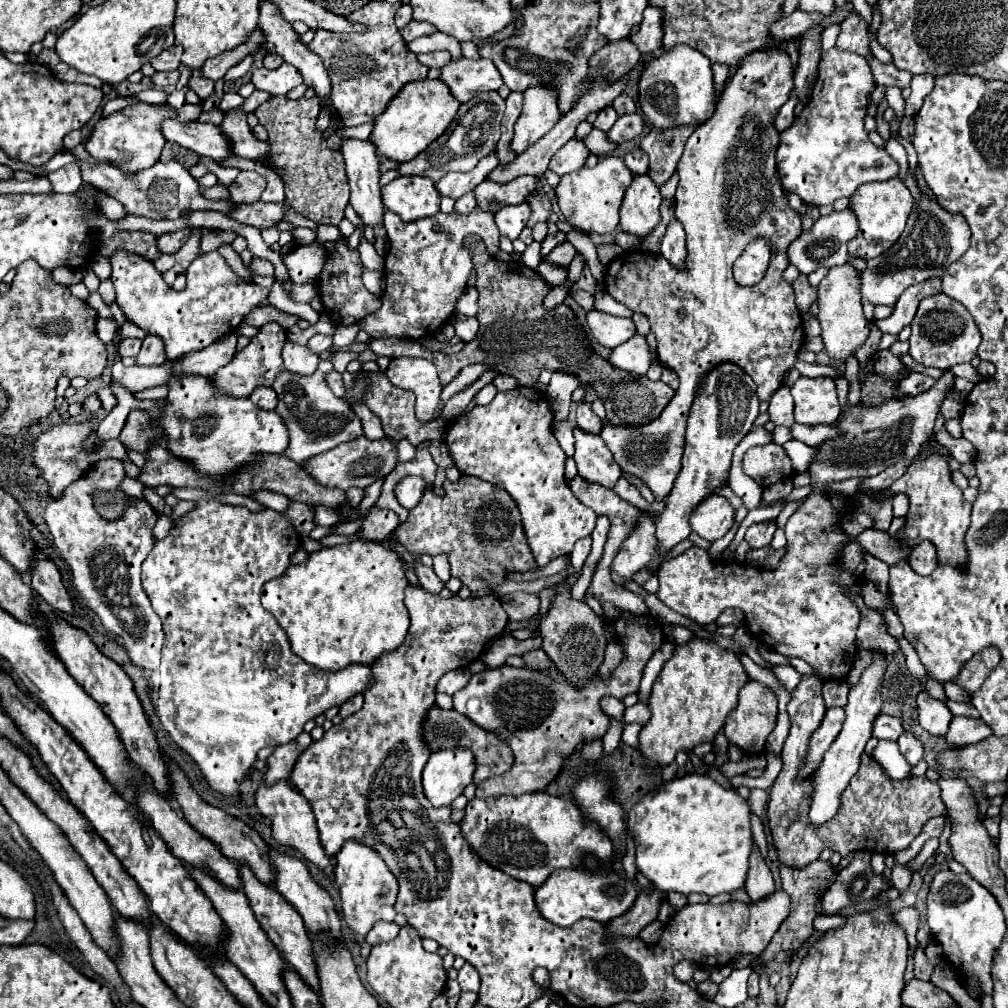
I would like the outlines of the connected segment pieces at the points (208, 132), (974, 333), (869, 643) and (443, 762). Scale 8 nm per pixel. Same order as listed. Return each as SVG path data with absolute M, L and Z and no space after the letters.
M166 118L162 122L162 134L168 142L180 144L198 156L208 156L220 162L230 156L230 148L224 142L224 136L218 126L202 124L202 122L178 122L174 118Z
M936 294L920 302L918 312L912 320L910 336L910 356L916 362L940 370L950 370L954 364L970 362L976 356L980 342L982 342L980 330L976 328L970 312L960 302L948 298L946 294Z
M850 596L851 600L858 606L861 613L860 626L858 626L858 634L856 634L856 644L858 648L884 648L886 654L894 654L900 650L898 640L892 638L886 632L886 625L883 616L876 610L868 608L861 596Z
M468 748L438 750L430 756L422 774L424 794L432 806L452 804L472 782L474 770L476 760Z

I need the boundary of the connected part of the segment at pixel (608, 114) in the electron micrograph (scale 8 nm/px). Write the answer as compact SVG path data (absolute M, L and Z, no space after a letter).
M608 106L608 108L604 108L604 110L598 112L598 118L594 120L594 128L602 130L602 132L608 132L608 130L614 126L616 118L618 118L616 110L614 110L612 106Z

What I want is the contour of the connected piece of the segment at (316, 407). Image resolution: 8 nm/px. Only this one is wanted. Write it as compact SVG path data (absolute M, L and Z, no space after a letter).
M320 360L320 366L314 374L292 374L288 370L278 372L272 388L278 394L278 406L276 412L284 416L284 422L288 424L290 432L290 446L286 456L294 460L296 464L304 466L312 456L328 452L336 448L342 442L350 442L354 438L362 436L362 424L360 418L352 412L348 402L344 398L336 398L332 390L326 386L326 372L330 372L334 366L326 360Z

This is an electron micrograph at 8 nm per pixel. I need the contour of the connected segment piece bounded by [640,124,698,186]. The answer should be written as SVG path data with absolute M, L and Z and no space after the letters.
M680 126L680 128L652 128L648 136L642 138L640 148L650 156L650 168L648 176L658 184L664 186L664 182L676 172L676 164L682 156L684 144L688 136L696 130L694 126Z

